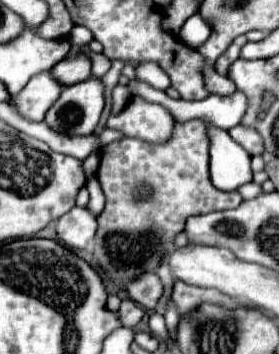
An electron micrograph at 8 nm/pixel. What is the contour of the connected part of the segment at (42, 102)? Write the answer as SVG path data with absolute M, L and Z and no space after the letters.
M42 72L34 76L20 94L16 94L16 110L26 120L42 122L48 108L56 102L60 92L62 86L52 78L52 74Z

